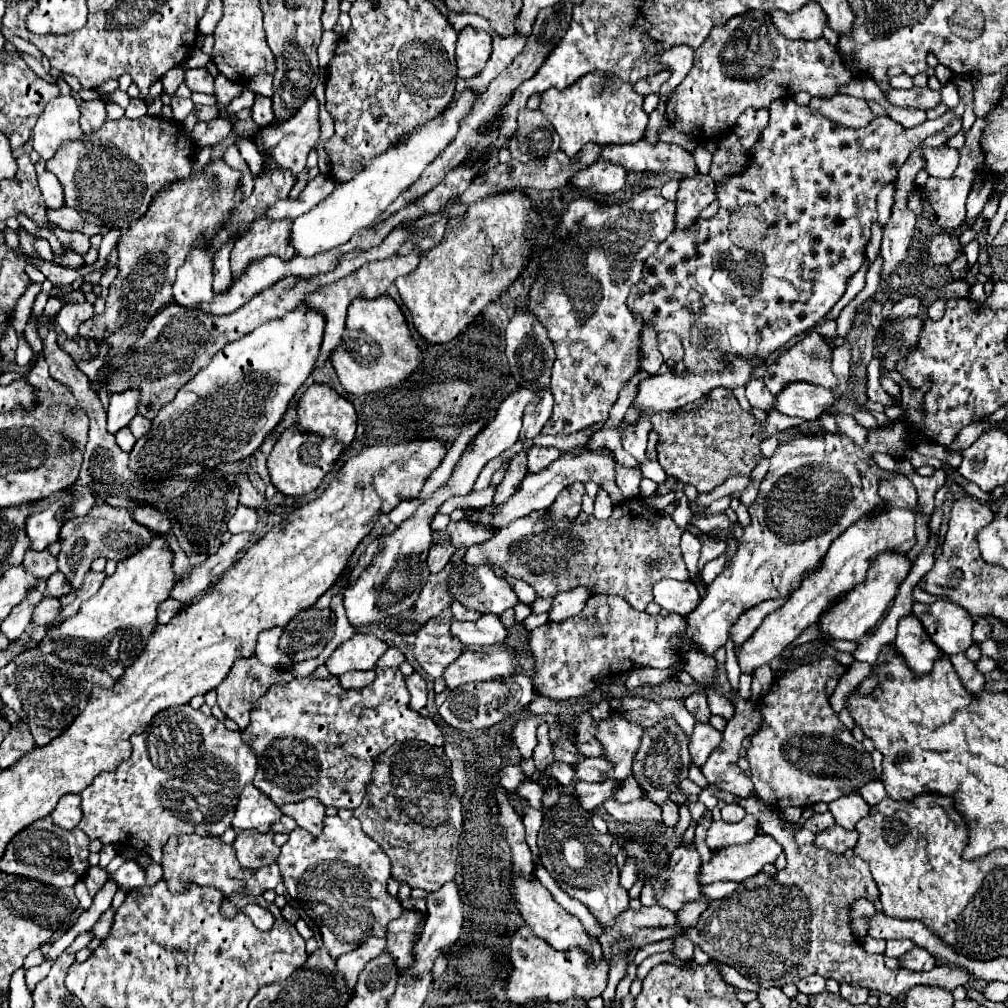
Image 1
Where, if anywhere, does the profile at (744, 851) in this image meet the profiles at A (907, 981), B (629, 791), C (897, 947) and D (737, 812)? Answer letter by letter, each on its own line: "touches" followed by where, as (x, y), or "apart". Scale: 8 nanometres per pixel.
A: touches (774, 839)
B: apart
C: apart
D: apart

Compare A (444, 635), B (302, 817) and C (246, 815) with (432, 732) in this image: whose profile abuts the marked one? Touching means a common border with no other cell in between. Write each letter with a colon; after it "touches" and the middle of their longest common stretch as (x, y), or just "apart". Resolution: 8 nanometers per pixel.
A: apart
B: touches (305, 799)
C: touches (266, 794)

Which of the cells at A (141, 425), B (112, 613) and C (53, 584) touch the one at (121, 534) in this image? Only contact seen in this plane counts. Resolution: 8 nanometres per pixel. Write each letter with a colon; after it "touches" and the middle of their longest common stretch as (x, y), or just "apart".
A: apart
B: touches (142, 548)
C: touches (67, 578)

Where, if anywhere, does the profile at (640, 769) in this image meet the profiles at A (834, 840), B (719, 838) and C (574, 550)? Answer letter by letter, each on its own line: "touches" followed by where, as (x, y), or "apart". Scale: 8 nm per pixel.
A: apart
B: apart
C: apart

